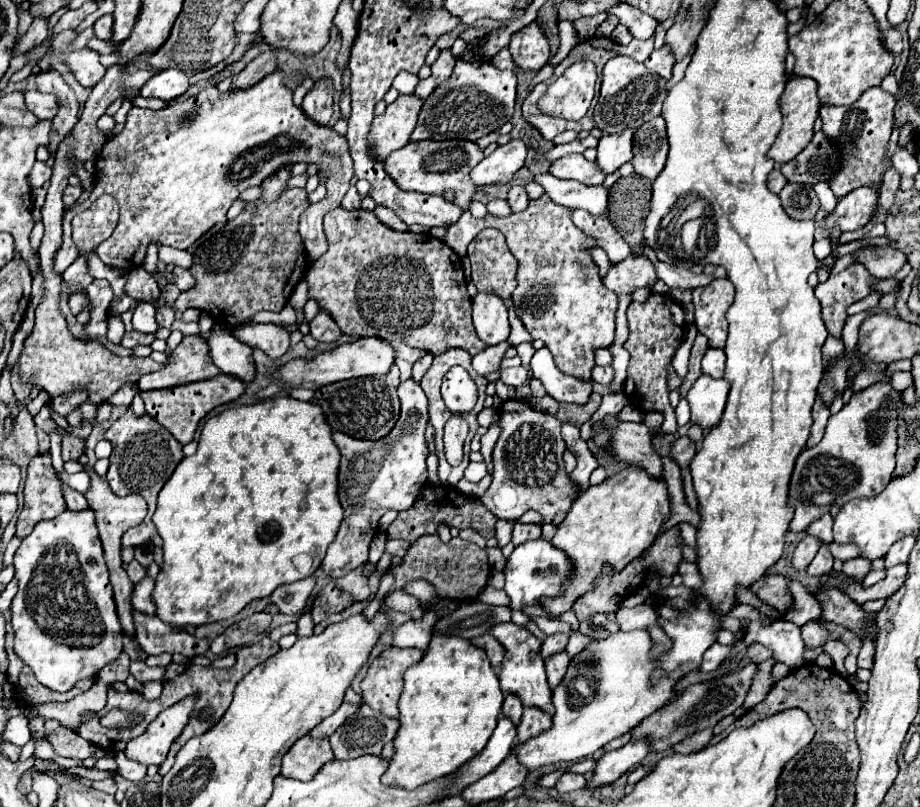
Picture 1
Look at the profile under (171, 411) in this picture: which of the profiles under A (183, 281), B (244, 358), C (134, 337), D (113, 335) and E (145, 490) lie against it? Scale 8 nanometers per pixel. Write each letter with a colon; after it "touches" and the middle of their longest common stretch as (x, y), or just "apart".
A: apart
B: touches (234, 375)
C: apart
D: apart
E: touches (164, 427)

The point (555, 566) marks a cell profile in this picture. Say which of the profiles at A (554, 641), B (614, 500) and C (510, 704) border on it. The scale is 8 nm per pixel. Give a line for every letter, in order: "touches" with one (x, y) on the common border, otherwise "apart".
A: apart
B: touches (572, 573)
C: apart

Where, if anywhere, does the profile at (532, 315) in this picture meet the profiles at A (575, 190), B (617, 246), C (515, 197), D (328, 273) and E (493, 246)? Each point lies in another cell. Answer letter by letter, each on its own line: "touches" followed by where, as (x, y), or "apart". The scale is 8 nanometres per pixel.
A: touches (555, 201)
B: touches (580, 229)
C: touches (522, 209)
D: touches (452, 248)
E: touches (507, 247)

